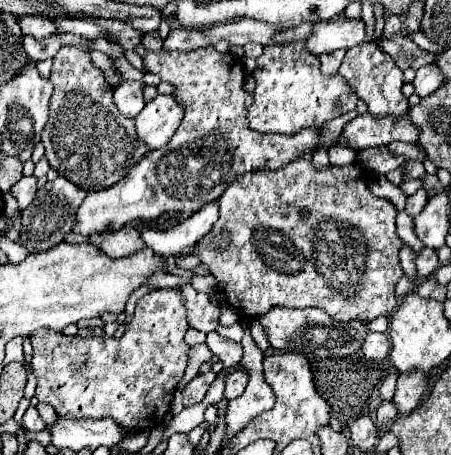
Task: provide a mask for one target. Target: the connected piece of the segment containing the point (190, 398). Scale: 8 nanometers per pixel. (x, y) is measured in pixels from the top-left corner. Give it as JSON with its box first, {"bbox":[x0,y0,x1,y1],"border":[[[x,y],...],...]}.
{"bbox":[182,371,216,407],"border":[[[208,371],[204,375],[196,375],[190,383],[184,385],[182,389],[182,397],[184,397],[184,407],[190,407],[190,405],[196,405],[204,399],[210,383],[216,379],[216,373],[214,371]]]}

